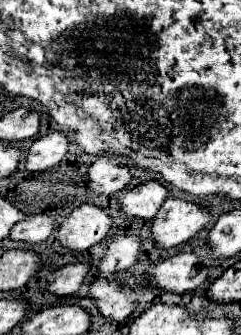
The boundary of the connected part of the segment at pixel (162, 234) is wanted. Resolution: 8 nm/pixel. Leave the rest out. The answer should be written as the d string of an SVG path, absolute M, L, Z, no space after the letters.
M169 197L153 221L153 239L165 247L177 247L195 237L207 223L211 213L207 205L199 205L189 199Z

